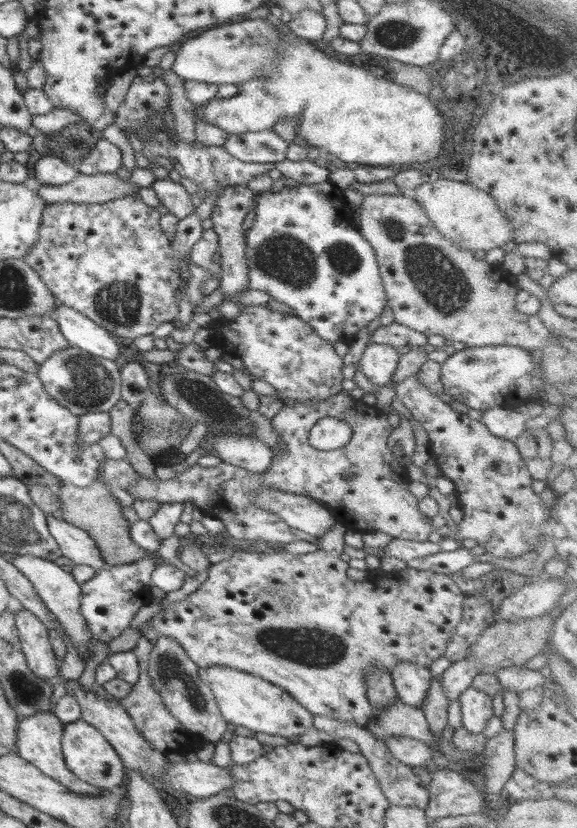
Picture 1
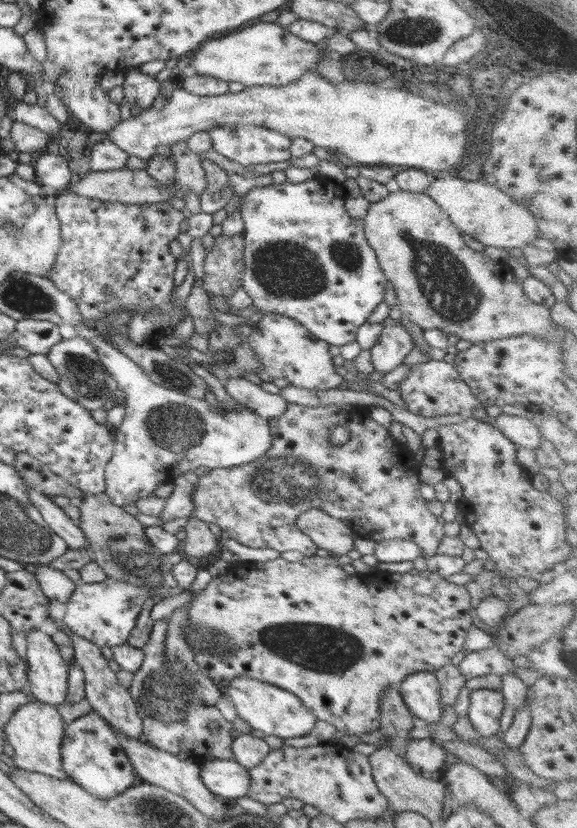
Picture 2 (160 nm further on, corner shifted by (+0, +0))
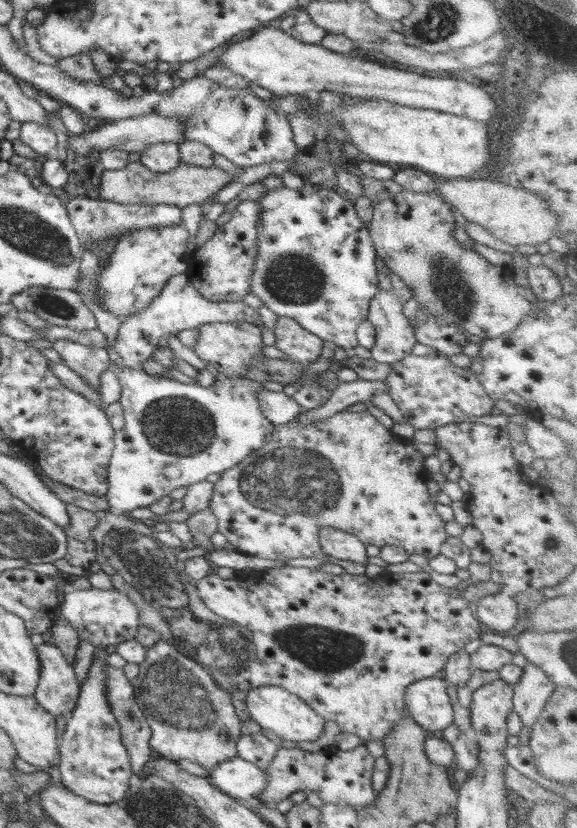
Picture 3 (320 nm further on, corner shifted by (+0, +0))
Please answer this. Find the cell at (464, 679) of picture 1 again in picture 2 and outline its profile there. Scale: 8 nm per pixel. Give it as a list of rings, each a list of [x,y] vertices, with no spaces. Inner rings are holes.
[[[496,646],[469,652],[457,665],[465,680],[485,674],[504,676],[513,673],[515,667],[512,660],[504,656]]]

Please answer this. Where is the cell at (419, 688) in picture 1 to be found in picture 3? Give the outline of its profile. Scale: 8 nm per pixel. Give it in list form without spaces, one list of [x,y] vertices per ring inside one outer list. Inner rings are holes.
[[[440,676],[415,680],[405,690],[405,707],[411,718],[430,734],[439,734],[453,722],[453,706],[449,704],[448,684]]]

